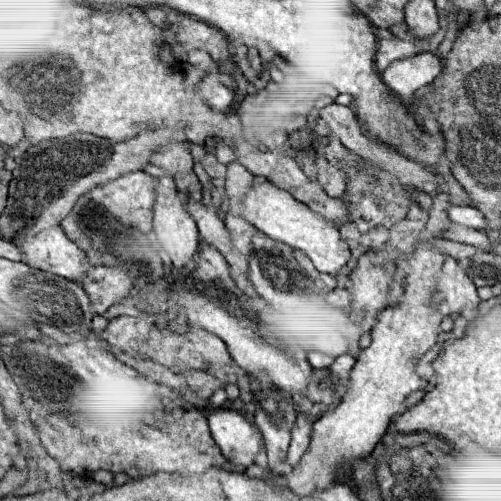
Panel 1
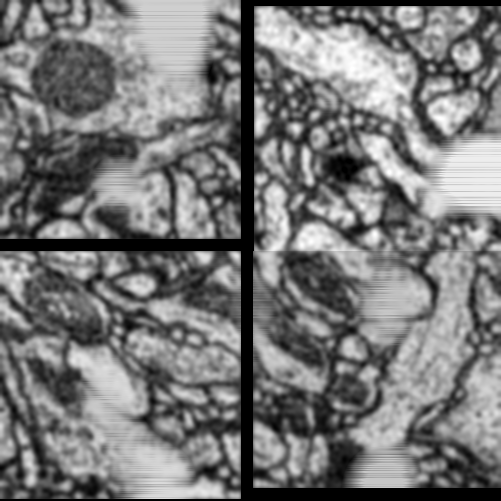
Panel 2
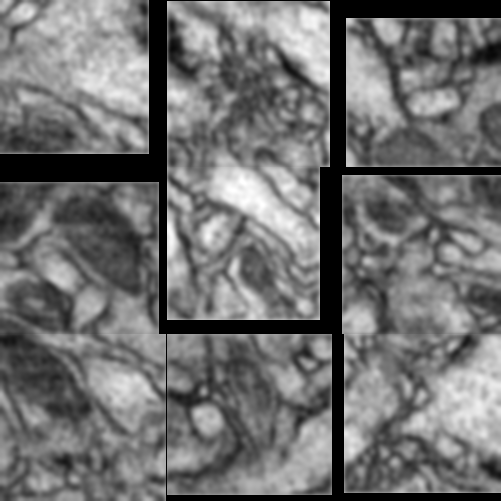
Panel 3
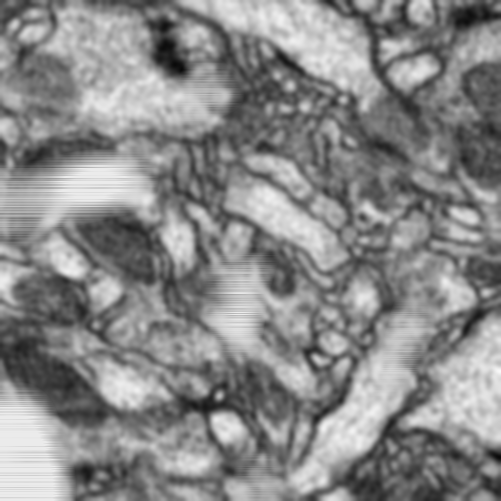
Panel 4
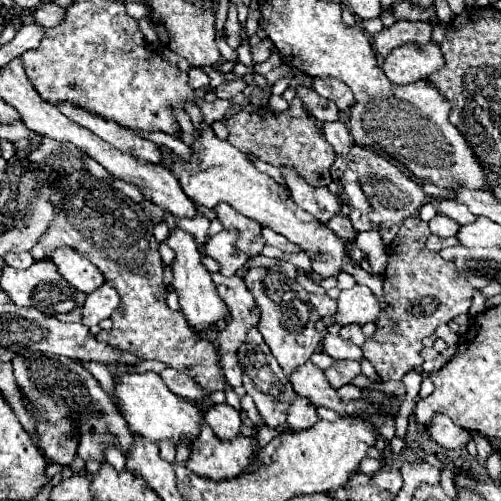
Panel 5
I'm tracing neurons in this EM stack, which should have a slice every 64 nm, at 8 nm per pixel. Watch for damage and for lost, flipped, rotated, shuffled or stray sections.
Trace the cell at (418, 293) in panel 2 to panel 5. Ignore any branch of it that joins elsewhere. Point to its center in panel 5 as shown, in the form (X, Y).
(356, 306)

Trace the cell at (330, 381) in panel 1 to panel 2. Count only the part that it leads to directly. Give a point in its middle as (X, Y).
(355, 395)

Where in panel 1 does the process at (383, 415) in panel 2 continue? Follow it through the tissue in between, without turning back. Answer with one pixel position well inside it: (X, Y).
(384, 375)

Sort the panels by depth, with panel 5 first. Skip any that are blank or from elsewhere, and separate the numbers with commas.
5, 3, 4, 1, 2

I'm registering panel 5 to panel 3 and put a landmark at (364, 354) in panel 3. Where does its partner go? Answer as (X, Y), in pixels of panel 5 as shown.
(366, 350)

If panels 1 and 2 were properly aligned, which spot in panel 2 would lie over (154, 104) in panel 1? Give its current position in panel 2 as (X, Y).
(181, 105)

